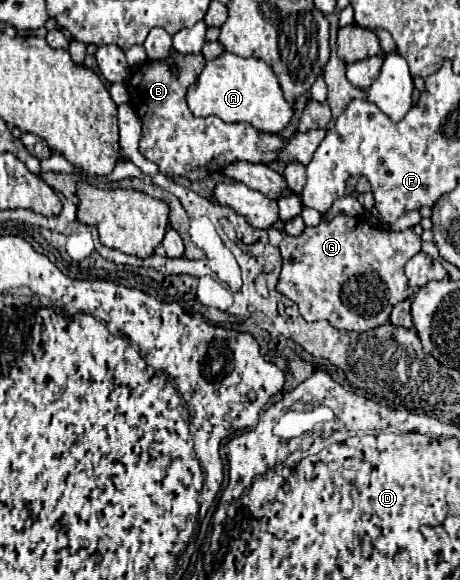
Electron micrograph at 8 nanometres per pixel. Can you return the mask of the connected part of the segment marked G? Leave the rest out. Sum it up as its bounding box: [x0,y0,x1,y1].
[279,214,421,332]

